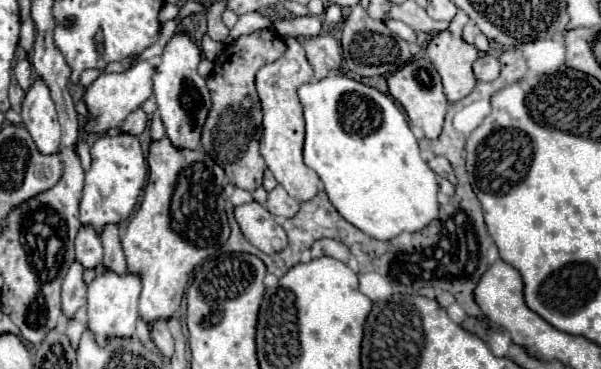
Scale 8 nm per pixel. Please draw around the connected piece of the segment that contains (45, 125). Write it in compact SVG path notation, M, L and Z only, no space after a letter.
M38 78L26 92L20 114L38 152L46 156L56 154L60 150L60 124L48 86L44 86L42 78Z

